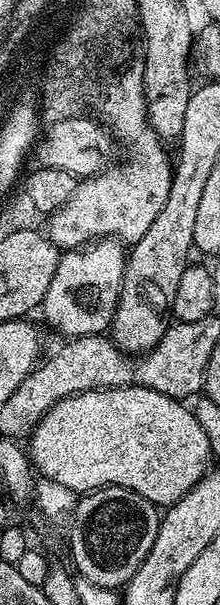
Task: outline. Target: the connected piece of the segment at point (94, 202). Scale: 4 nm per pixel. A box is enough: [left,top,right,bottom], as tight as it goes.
[46,96,173,251]

